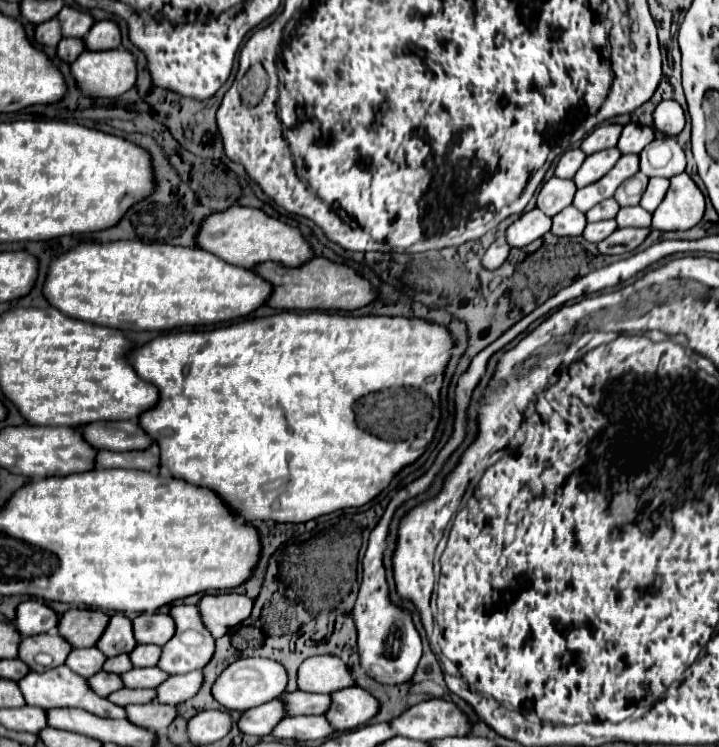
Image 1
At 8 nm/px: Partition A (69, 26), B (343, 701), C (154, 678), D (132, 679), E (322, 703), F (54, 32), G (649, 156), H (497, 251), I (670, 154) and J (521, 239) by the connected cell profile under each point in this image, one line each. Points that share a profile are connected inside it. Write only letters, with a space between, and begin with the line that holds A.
A
B
C D
E
F
G I
H
J

